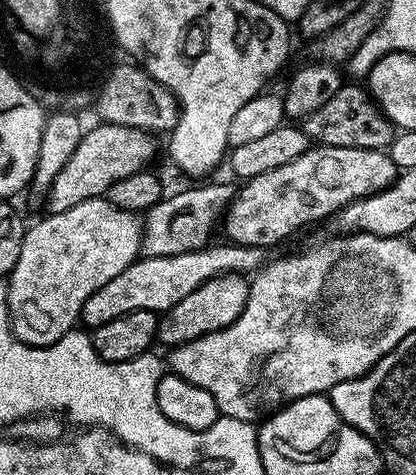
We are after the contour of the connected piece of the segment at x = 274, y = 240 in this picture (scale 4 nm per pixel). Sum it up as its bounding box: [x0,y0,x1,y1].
[222,145,398,248]

